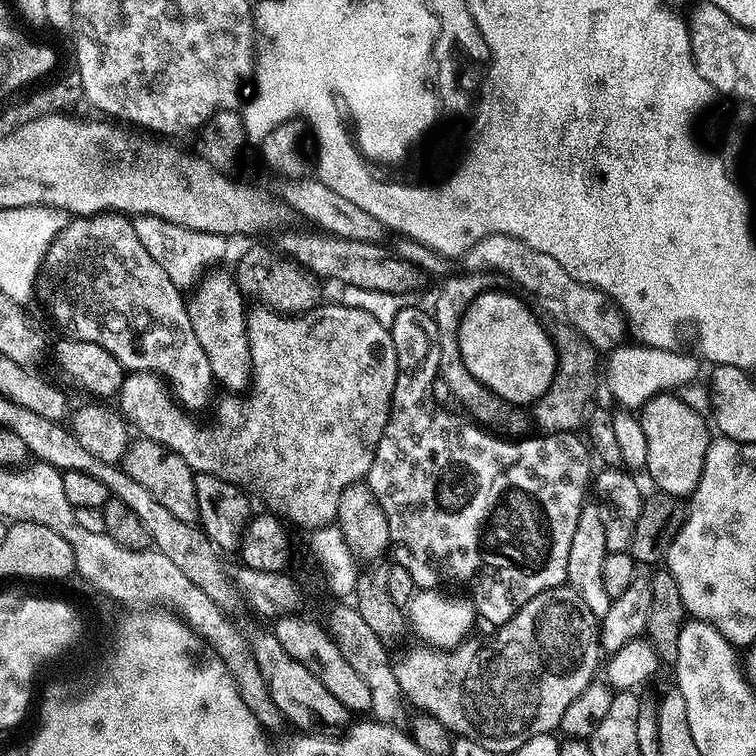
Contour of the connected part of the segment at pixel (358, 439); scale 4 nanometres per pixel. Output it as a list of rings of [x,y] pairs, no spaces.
[[[324,302],[299,314],[285,314],[267,306],[259,307],[253,312],[251,309],[246,316],[250,362],[252,363],[250,383],[252,408],[248,408],[248,432],[240,432],[240,436],[236,436],[236,440],[232,440],[232,476],[223,476],[222,480],[250,492],[254,490],[260,494],[271,513],[284,519],[289,525],[294,524],[304,528],[306,532],[311,532],[314,529],[329,527],[335,521],[338,499],[341,497],[342,490],[363,481],[374,462],[376,447],[386,430],[386,422],[390,419],[394,382],[398,378],[396,347],[392,329],[378,322],[378,319],[366,310],[352,308],[343,302],[336,302],[336,304]]]

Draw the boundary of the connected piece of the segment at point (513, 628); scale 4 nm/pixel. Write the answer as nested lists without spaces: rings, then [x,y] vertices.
[[[561,586],[530,598],[495,632],[492,645],[481,652],[476,638],[469,638],[451,650],[419,646],[394,665],[401,692],[417,713],[438,718],[453,737],[478,742],[493,754],[510,754],[530,738],[555,733],[570,704],[597,679],[596,667],[602,664],[600,625],[579,593]]]

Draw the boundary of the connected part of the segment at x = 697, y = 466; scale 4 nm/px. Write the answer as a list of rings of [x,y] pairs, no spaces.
[[[671,391],[660,392],[643,404],[638,415],[642,434],[646,434],[646,475],[657,484],[655,487],[667,496],[688,498],[702,478],[702,466],[706,466],[710,424],[686,401],[679,400],[678,396]]]

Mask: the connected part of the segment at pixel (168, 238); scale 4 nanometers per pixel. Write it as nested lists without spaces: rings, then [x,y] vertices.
[[[157,216],[135,217],[132,225],[134,234],[138,234],[142,246],[146,246],[150,258],[154,258],[154,262],[158,262],[158,266],[162,266],[162,270],[166,270],[166,274],[170,274],[170,282],[174,282],[174,286],[181,290],[188,290],[199,284],[209,269],[219,265],[216,263],[227,254],[228,244],[230,244],[227,236],[190,230],[186,226],[166,222]]]

